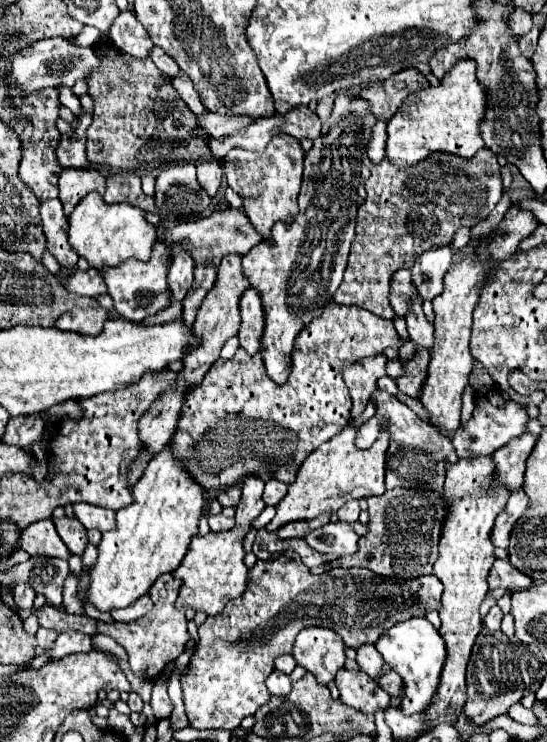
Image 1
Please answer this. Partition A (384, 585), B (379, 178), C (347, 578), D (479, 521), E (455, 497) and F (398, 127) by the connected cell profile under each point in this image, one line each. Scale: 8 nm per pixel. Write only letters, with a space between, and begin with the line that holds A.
A C
B
D E
F

